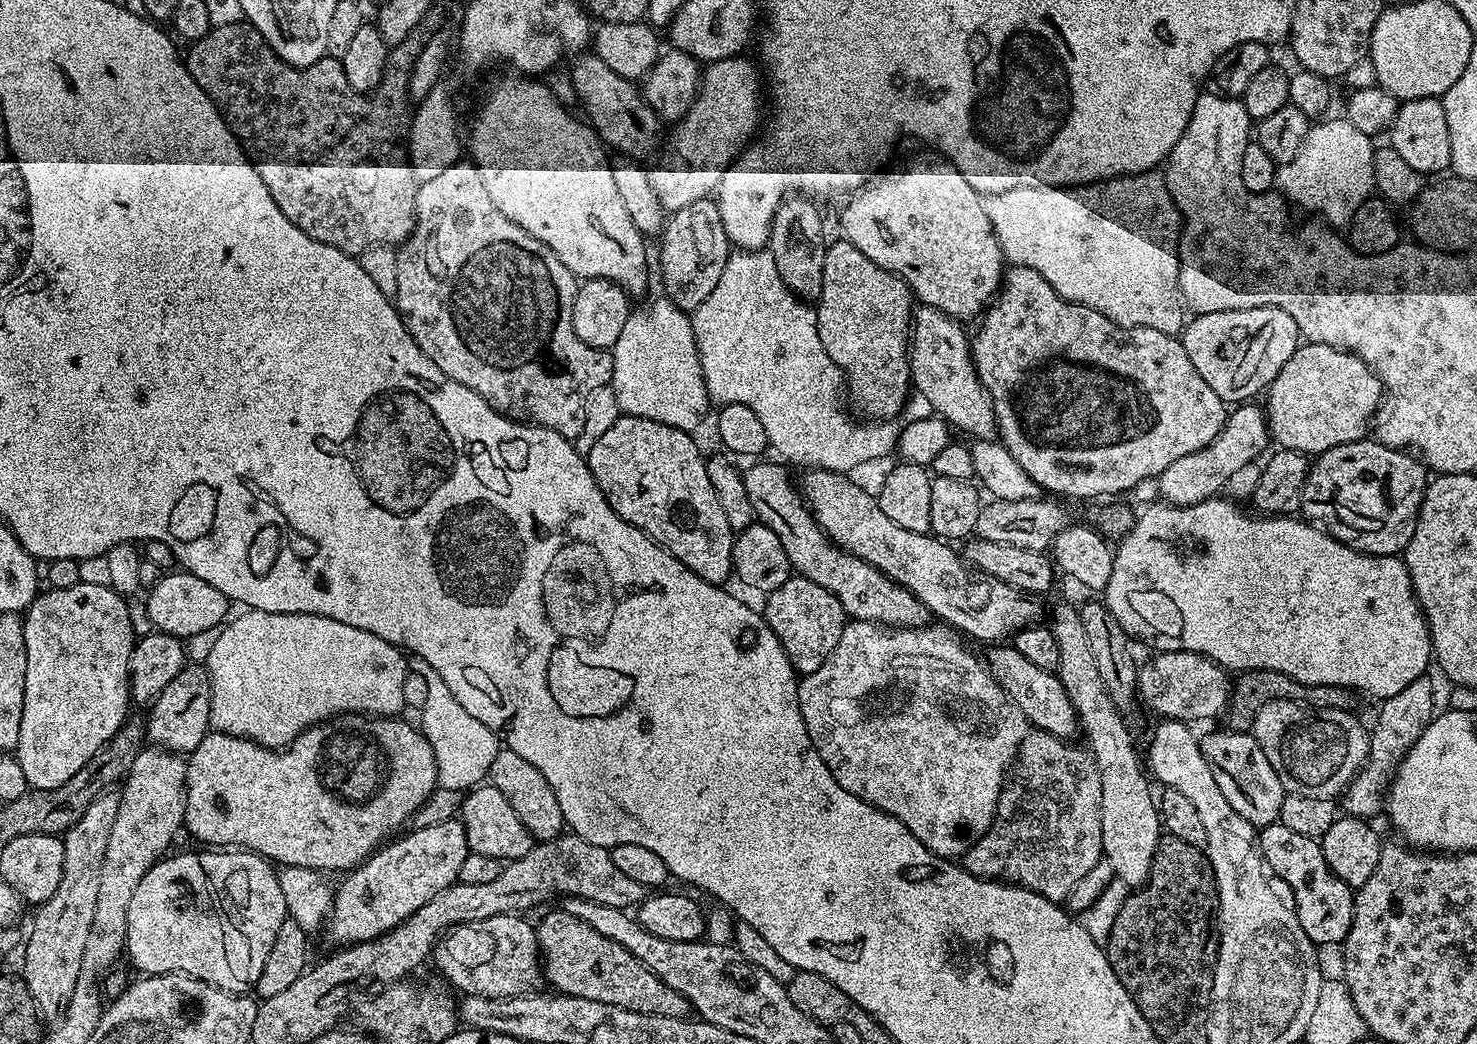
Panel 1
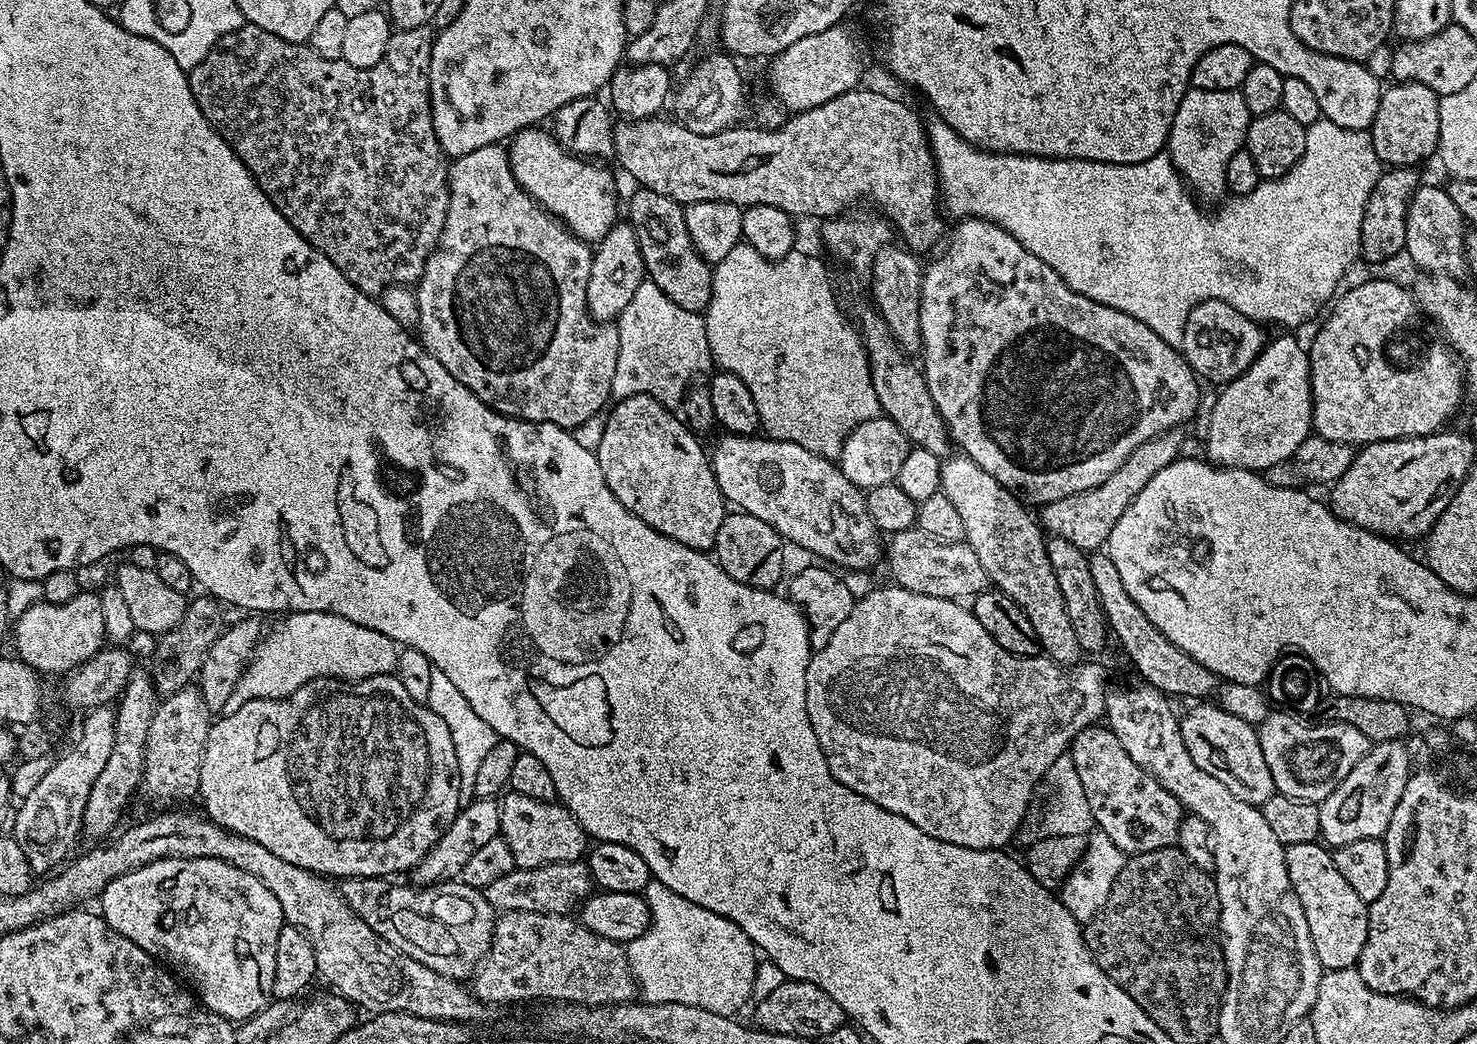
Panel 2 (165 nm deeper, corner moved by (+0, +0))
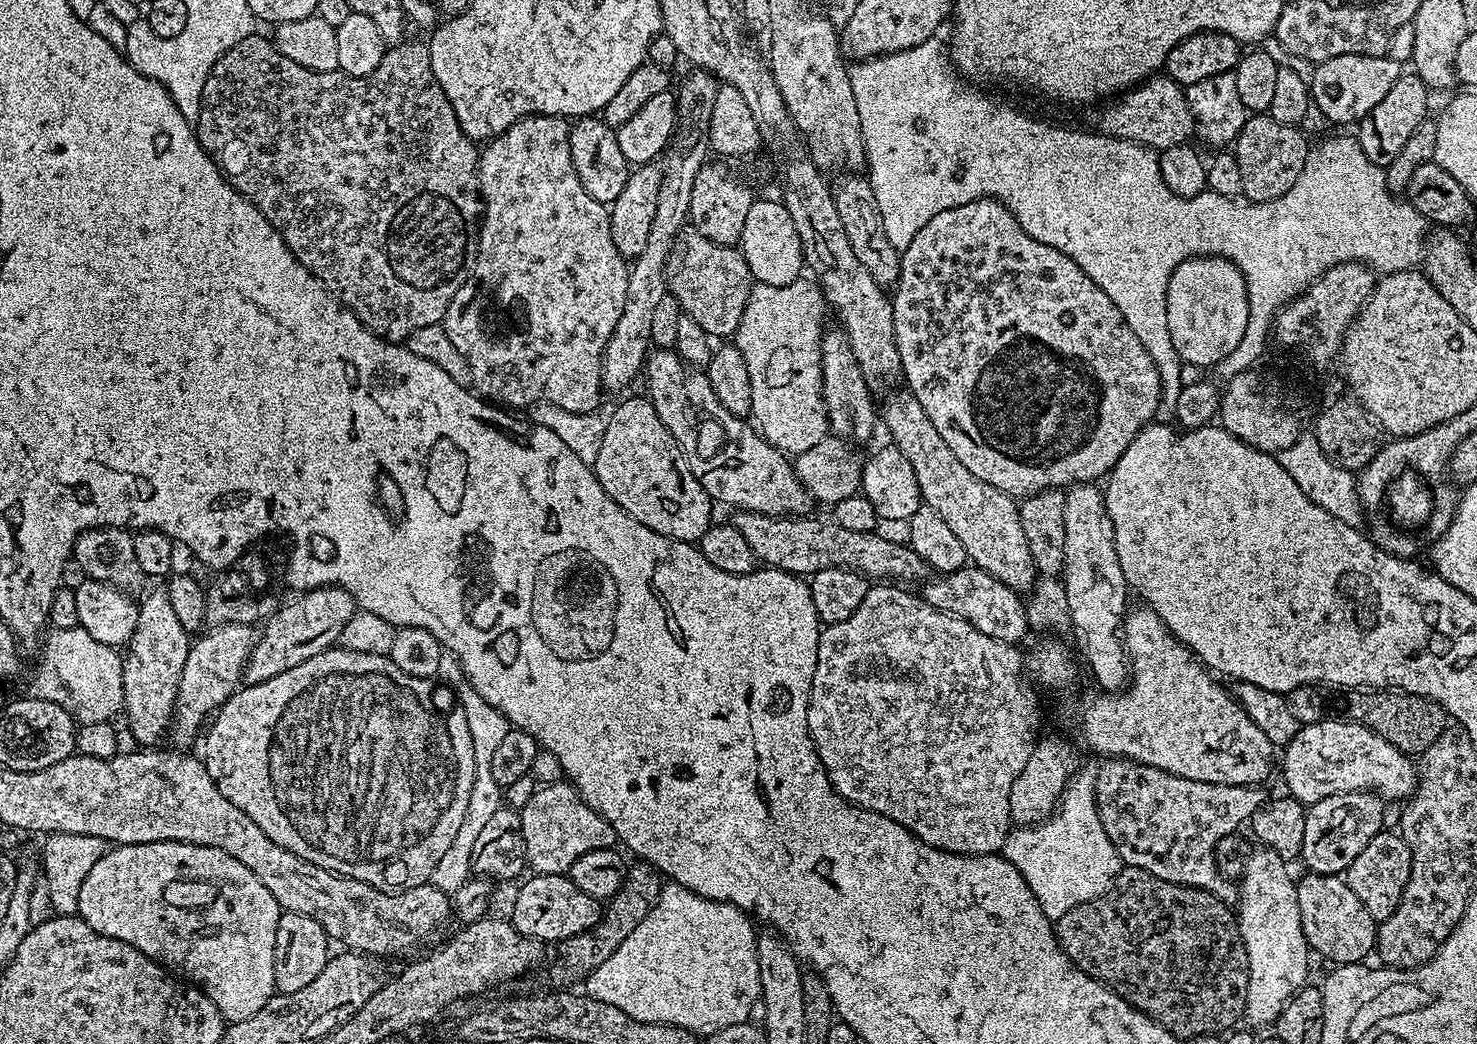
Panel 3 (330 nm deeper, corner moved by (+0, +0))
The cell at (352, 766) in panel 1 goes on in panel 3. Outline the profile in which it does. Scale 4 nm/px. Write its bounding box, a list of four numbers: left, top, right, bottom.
[202,652,474,892]

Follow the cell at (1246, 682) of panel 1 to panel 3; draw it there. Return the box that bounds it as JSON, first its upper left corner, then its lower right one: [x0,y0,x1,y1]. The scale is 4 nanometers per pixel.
[1343,688,1450,758]

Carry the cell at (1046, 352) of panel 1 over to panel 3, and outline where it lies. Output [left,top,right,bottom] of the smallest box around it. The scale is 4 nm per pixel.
[890,196,1161,497]

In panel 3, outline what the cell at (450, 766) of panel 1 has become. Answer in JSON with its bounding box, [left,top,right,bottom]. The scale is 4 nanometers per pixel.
[430,651,510,894]

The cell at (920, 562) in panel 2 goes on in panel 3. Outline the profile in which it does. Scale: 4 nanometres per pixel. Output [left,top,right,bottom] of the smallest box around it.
[734,512,929,582]

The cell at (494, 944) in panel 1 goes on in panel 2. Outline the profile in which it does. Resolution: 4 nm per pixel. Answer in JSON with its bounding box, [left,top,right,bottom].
[338,876,498,981]

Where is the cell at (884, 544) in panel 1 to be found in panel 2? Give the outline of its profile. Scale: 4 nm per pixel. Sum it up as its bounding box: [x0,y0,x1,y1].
[710,437,882,569]

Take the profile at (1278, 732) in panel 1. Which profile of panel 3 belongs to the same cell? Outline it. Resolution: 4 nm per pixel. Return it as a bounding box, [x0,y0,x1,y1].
[1282,718,1418,806]

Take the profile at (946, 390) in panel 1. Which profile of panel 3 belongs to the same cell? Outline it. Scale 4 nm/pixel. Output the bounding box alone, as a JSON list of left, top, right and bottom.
[834,174,901,286]

